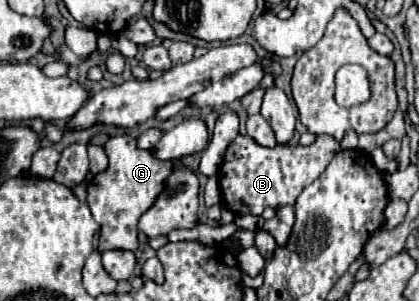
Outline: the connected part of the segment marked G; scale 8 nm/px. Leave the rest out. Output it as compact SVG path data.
M122 134L112 136L104 144L108 156L108 168L92 178L88 184L88 206L94 220L100 224L100 244L98 250L136 250L138 248L138 220L140 216L156 202L160 190L164 190L164 182L168 174L172 174L172 166L180 166L180 158L176 160L158 160L152 150L142 150L136 144L136 138Z

